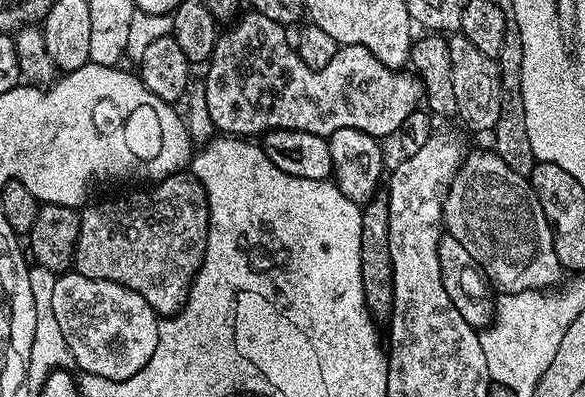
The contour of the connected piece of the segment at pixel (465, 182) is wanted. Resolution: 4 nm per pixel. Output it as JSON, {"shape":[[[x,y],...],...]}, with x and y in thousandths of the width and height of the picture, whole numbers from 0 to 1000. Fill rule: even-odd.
{"shape":[[[805,380],[798,390],[790,406],[790,421],[776,436],[761,476],[756,547],[761,582],[800,627],[800,640],[814,650],[814,660],[831,688],[836,713],[843,723],[846,715],[858,725],[851,730],[860,738],[894,736],[904,725],[940,730],[962,703],[959,695],[964,695],[964,678],[957,650],[950,650],[947,582],[930,539],[930,519],[921,509],[904,451],[882,438],[882,428],[875,428],[875,418],[868,418],[868,408],[862,408],[862,398],[855,398],[850,383]]]}

